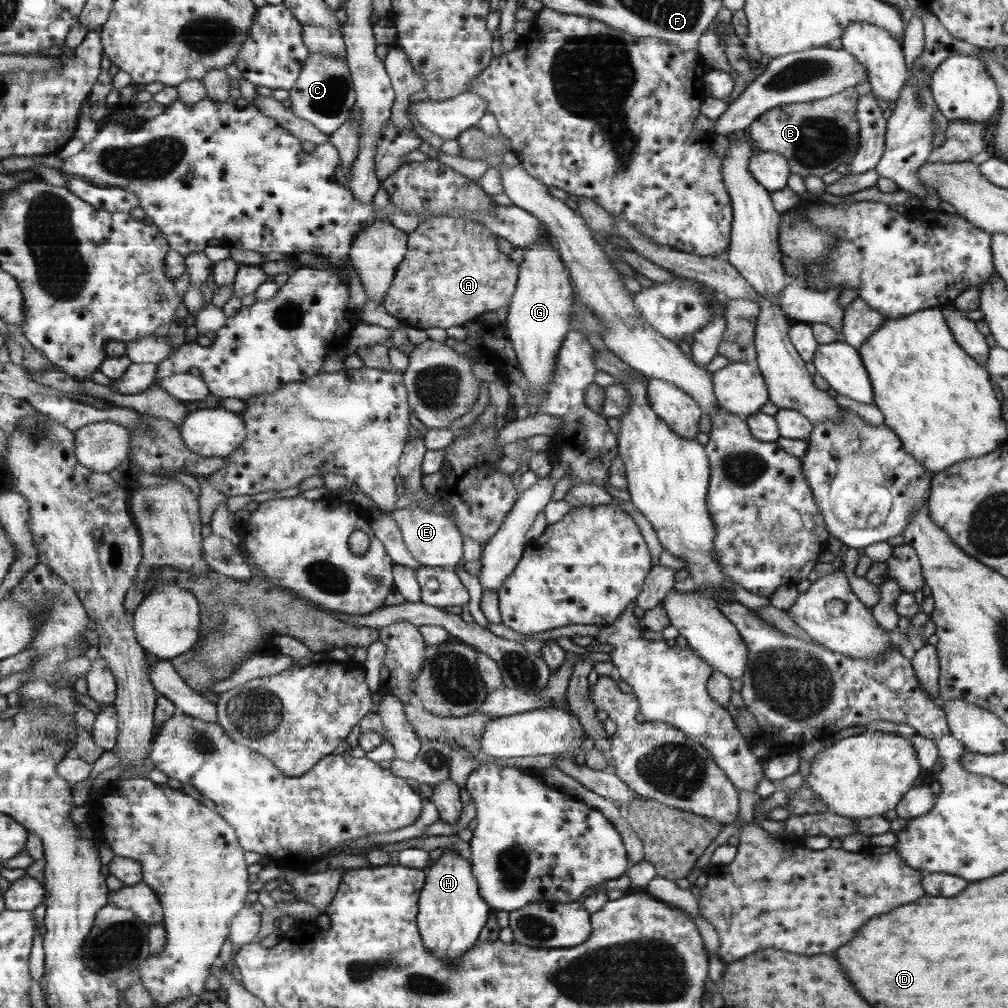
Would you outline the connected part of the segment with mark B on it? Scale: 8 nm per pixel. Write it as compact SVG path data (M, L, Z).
M847 88L828 98L784 104L761 114L747 129L753 145L764 152L777 152L787 158L791 174L804 178L835 171L840 164L850 164L859 152L861 126L857 116L859 91Z

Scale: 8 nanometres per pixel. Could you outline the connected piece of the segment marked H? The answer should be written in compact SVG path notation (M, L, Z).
M445 849L434 866L427 869L426 884L420 893L419 932L423 936L424 947L432 953L432 957L443 962L451 962L472 950L490 916L486 900L478 894L479 884L476 884L477 879L468 861L457 850Z

